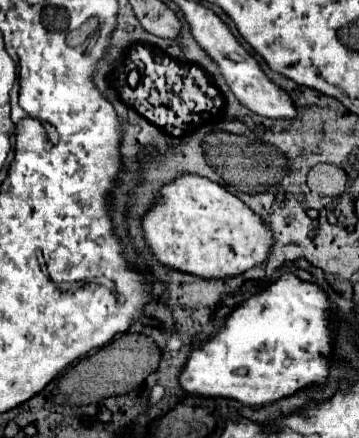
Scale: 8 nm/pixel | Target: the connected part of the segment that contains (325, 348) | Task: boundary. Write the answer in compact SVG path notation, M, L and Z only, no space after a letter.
M282 274L276 282L250 296L226 316L222 328L206 342L196 346L188 356L180 372L180 386L190 394L200 396L224 396L240 400L242 404L262 406L290 396L308 384L326 384L328 358L332 352L332 336L328 328L328 310L334 304L328 302L322 288L312 282L300 280L296 274Z

